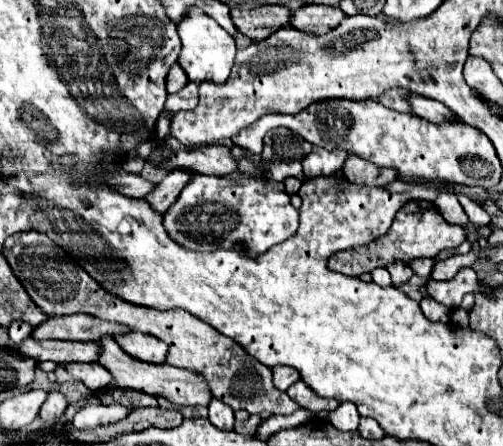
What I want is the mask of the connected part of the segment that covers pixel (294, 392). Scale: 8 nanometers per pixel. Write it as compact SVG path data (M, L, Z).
M301 380L295 382L293 386L289 386L287 394L301 408L307 408L309 412L333 412L339 406L339 402L333 400L333 398L317 398L315 392L309 386L305 386Z

